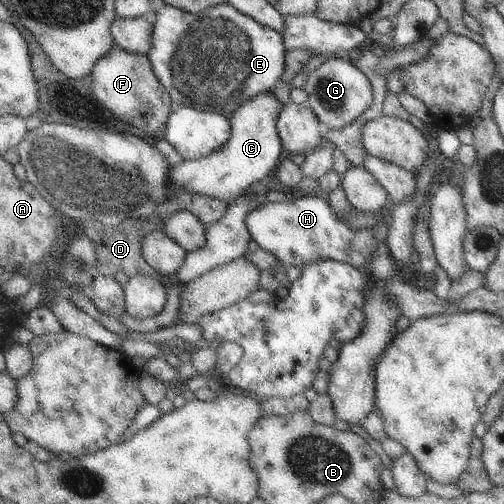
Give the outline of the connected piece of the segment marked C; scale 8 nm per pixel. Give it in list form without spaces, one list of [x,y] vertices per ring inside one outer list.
[[[272,92],[248,100],[232,114],[229,120],[231,138],[224,146],[204,158],[182,160],[180,164],[170,166],[166,192],[174,196],[186,190],[188,194],[218,198],[230,204],[254,182],[268,181],[273,176],[272,169],[278,166],[285,154],[276,128],[276,118],[282,108],[280,100]]]

